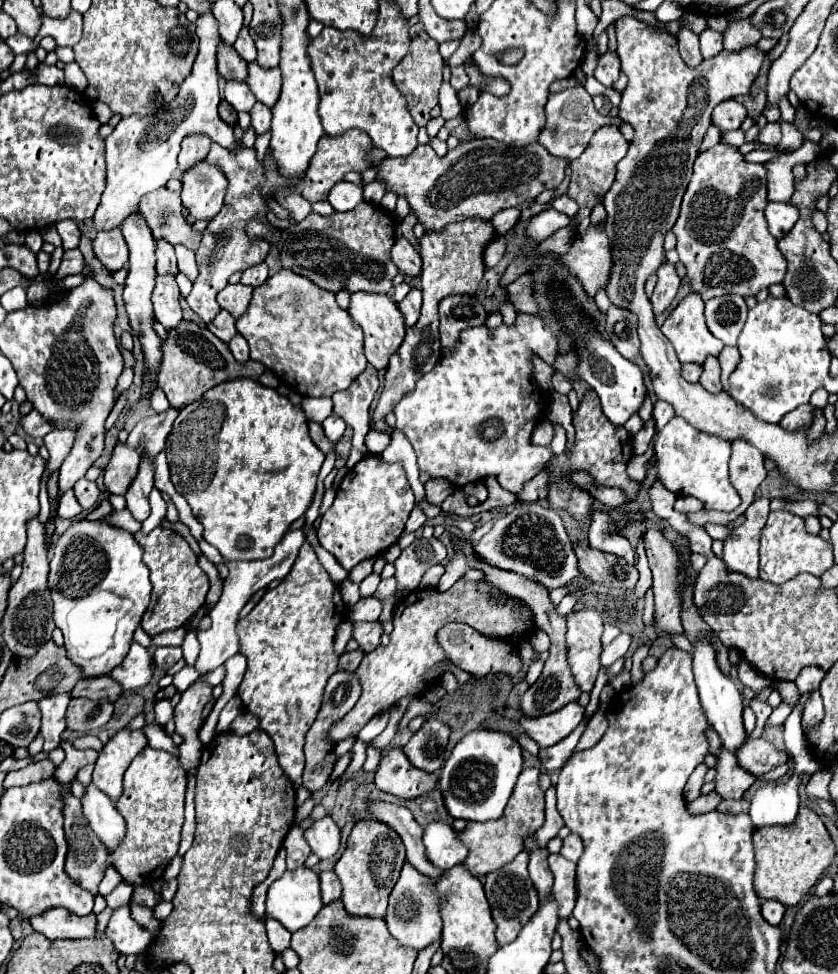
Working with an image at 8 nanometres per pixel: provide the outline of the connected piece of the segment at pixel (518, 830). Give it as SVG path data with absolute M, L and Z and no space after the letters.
M526 767L520 773L518 785L514 787L514 793L510 795L510 801L498 821L486 821L486 823L470 821L466 825L466 829L458 833L458 839L468 847L468 857L464 861L464 867L474 877L488 875L490 871L502 869L504 865L514 861L514 857L524 847L524 839L542 827L542 823L544 823L544 791L538 787L538 775L540 775L540 769L536 769L536 767Z

